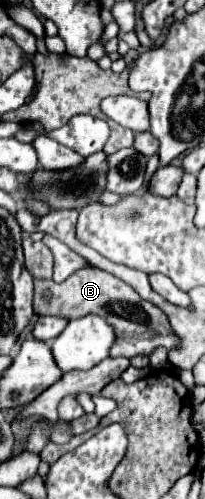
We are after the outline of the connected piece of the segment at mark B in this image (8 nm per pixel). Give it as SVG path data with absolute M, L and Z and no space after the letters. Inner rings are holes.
M86 267L80 269L78 273L70 275L64 283L54 283L54 281L34 281L36 289L36 301L34 301L34 311L40 315L62 315L62 317L82 317L88 313L96 313L100 317L106 317L110 325L114 325L118 339L110 351L110 357L136 357L136 355L152 355L154 349L164 347L166 351L172 351L178 347L180 337L172 331L172 325L168 321L168 315L162 313L160 307L144 301L130 285L120 281L118 277L104 273L98 267Z

